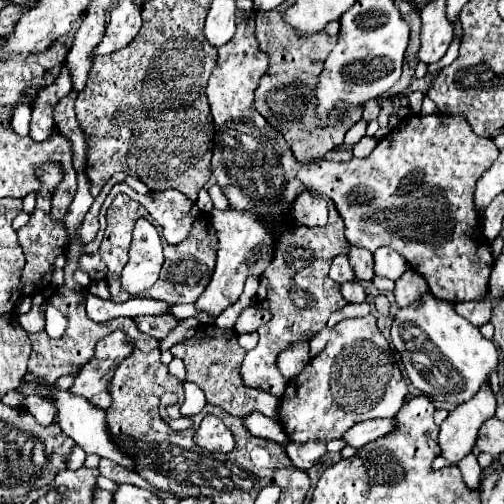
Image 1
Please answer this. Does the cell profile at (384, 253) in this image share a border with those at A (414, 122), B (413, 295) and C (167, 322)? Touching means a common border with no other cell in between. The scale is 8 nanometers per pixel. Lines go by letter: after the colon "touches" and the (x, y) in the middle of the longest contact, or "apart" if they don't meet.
A: touches (397, 252)
B: touches (403, 274)
C: apart

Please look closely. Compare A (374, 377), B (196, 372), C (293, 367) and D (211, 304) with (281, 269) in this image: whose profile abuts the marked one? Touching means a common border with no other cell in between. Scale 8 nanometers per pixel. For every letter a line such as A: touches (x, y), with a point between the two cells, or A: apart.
A: touches (284, 389)
B: touches (253, 388)
C: touches (284, 350)
D: touches (272, 254)

